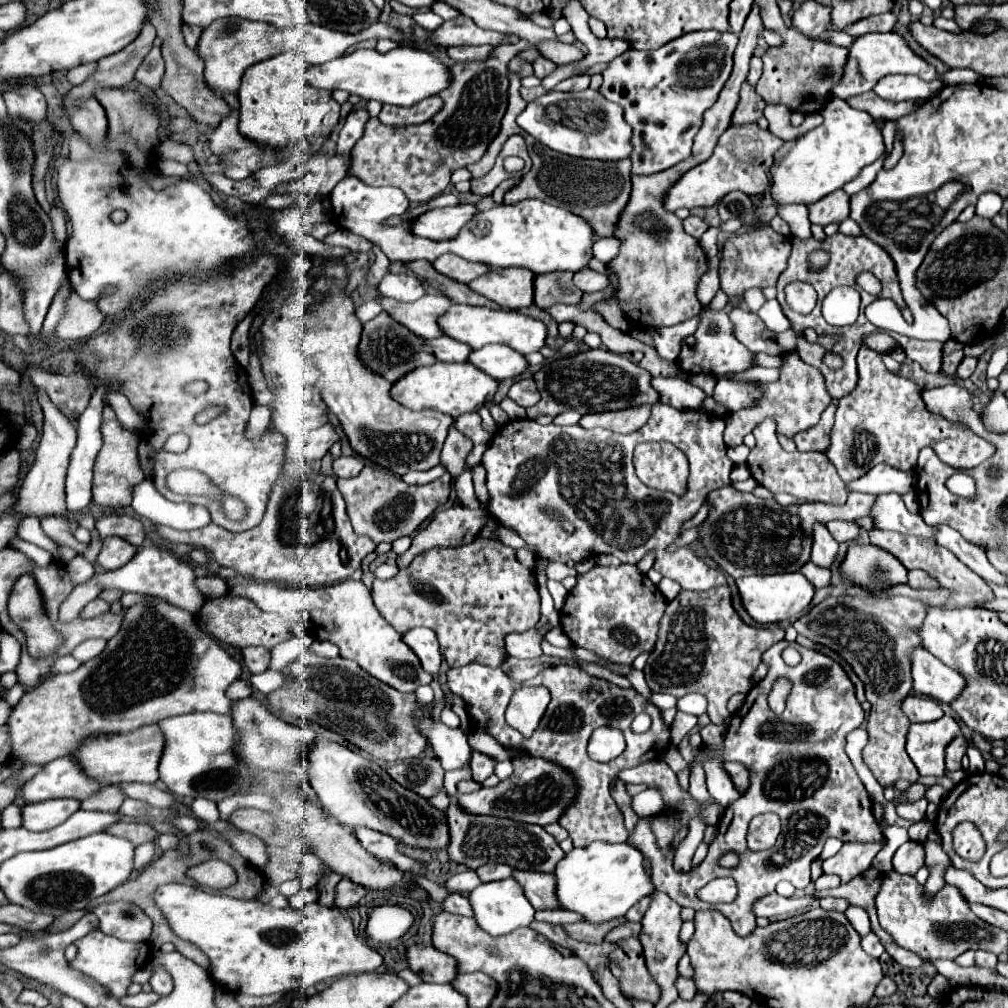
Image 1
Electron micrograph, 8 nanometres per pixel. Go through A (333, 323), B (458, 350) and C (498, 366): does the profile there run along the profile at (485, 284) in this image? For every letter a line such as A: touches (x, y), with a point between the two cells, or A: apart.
A: apart
B: apart
C: apart

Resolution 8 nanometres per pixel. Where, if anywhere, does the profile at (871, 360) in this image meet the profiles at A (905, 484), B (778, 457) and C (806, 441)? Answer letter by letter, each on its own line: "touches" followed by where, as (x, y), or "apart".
A: touches (879, 463)
B: touches (835, 468)
C: touches (831, 429)

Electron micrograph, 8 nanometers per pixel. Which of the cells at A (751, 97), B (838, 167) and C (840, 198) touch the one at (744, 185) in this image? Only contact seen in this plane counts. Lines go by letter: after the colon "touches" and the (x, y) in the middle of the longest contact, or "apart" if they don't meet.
A: touches (744, 123)
B: touches (772, 164)
C: apart

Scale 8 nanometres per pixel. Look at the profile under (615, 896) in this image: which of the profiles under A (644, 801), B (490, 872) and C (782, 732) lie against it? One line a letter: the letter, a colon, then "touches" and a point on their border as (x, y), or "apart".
A: apart
B: apart
C: touches (636, 849)

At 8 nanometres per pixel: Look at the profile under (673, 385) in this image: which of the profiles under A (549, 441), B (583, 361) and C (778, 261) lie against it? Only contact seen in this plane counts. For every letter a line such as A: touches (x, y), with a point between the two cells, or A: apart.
A: touches (680, 409)
B: touches (655, 389)
C: apart

